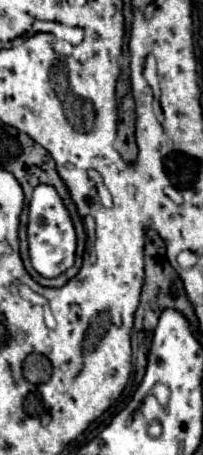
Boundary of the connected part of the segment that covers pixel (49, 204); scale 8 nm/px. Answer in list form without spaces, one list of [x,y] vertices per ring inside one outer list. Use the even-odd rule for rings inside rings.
[[[39,185],[33,191],[29,203],[29,223],[27,223],[27,241],[29,241],[29,257],[33,269],[51,279],[65,273],[75,259],[75,229],[67,215],[67,209],[61,197],[49,185]]]

